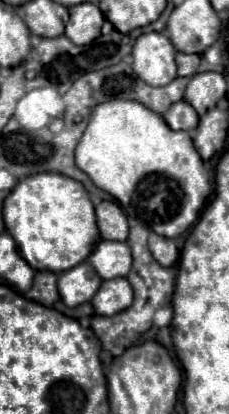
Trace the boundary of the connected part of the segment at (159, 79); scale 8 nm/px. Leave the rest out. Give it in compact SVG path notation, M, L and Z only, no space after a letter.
M161 32L141 34L133 46L133 72L151 86L165 86L177 78L175 46Z

